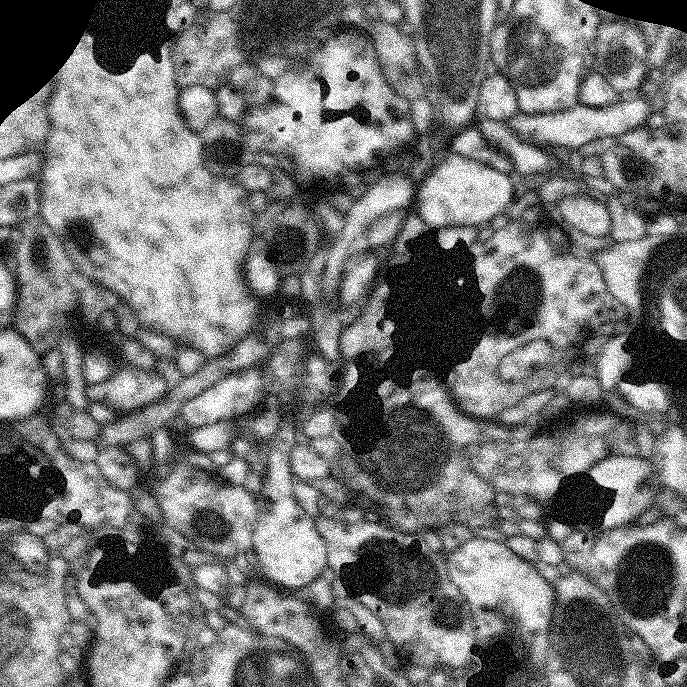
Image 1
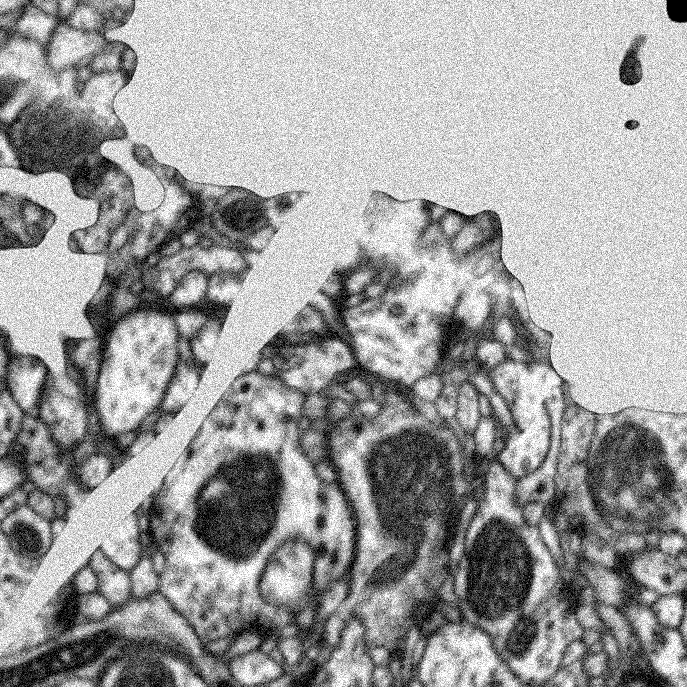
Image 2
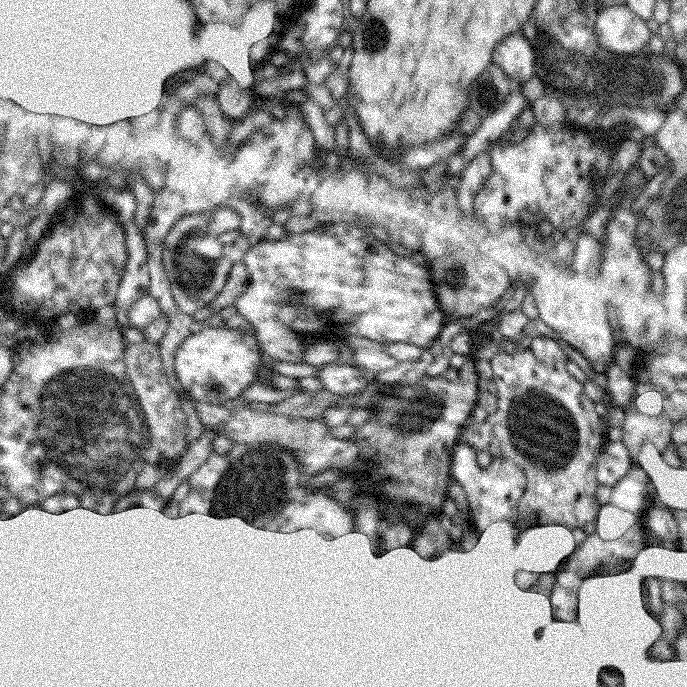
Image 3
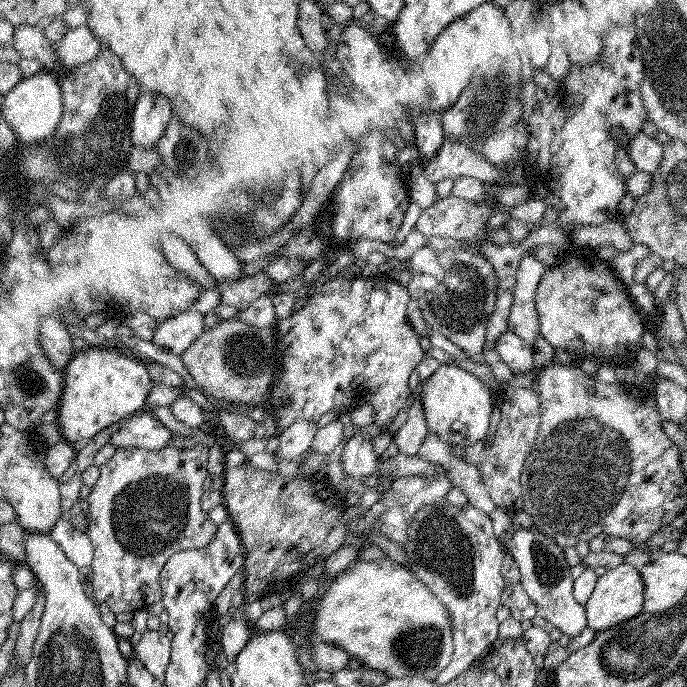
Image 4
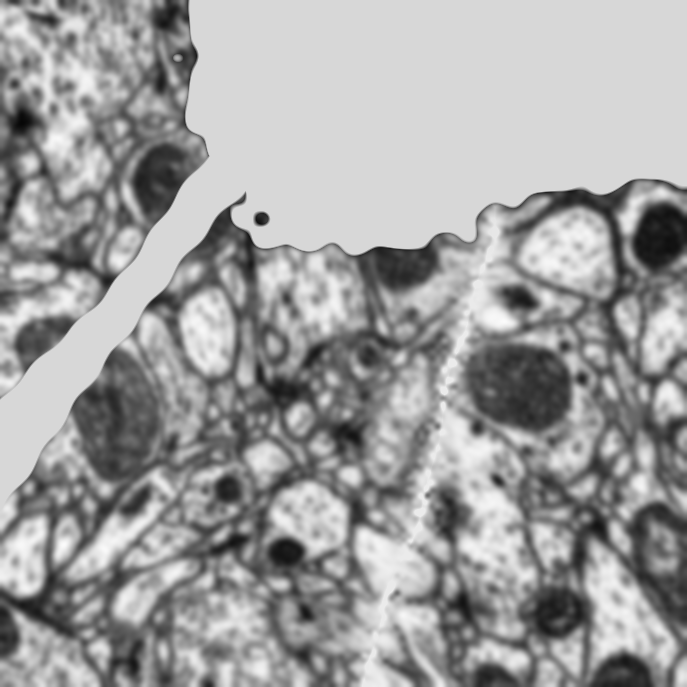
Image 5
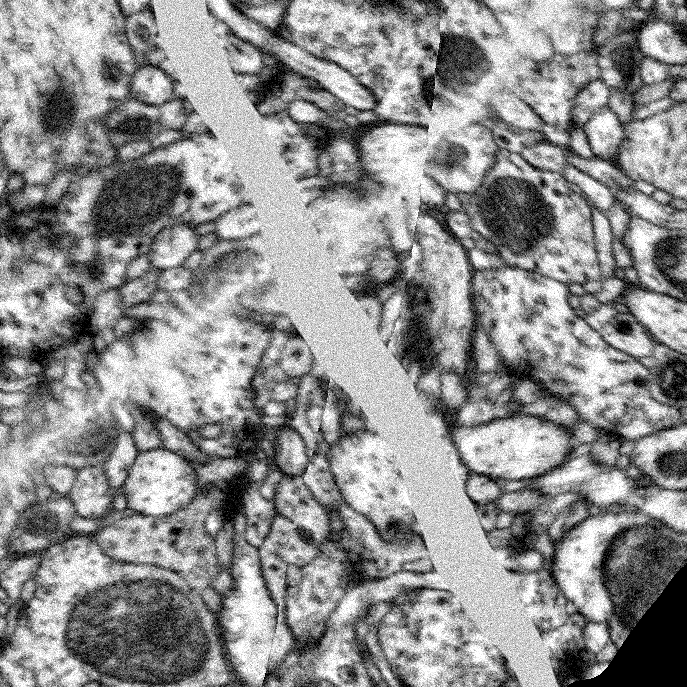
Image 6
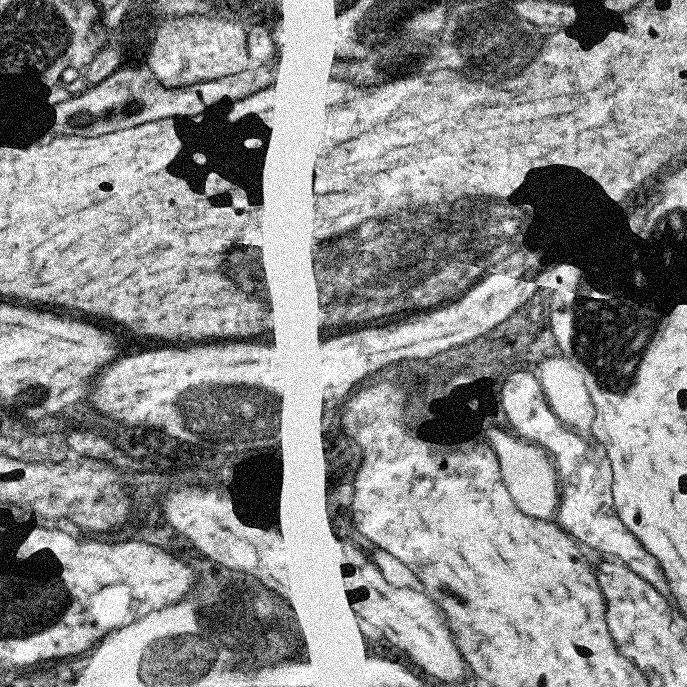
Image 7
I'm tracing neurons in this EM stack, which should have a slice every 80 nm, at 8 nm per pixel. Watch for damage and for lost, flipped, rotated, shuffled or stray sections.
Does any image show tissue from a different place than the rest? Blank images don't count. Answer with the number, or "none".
7

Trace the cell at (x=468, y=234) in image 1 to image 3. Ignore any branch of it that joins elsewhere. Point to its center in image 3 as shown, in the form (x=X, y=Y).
(x=543, y=349)

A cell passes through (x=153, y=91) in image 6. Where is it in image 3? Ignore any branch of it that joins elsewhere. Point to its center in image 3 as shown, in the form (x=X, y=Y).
(x=516, y=56)

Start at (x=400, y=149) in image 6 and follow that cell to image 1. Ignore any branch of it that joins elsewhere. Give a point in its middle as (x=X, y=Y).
(x=460, y=190)

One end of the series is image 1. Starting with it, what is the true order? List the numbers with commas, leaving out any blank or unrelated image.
1, 2, 3, 4, 5, 6

